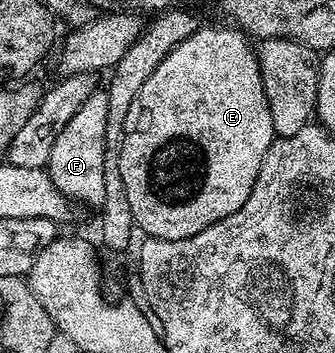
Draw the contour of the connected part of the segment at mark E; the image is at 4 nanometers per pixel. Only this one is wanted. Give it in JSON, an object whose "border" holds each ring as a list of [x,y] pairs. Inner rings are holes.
{"border":[[[201,25],[194,34],[186,37],[186,41],[177,45],[164,58],[162,65],[158,65],[158,69],[154,69],[154,73],[150,73],[150,81],[146,81],[146,85],[142,85],[136,98],[136,104],[132,106],[128,114],[124,140],[120,146],[122,185],[126,185],[126,198],[130,200],[133,224],[139,230],[141,227],[145,231],[143,233],[145,236],[153,239],[178,241],[186,237],[194,237],[198,233],[202,233],[202,229],[230,217],[230,213],[238,213],[238,209],[242,209],[242,205],[246,205],[246,197],[250,197],[250,189],[254,189],[254,181],[258,177],[258,169],[262,169],[262,157],[266,157],[266,149],[270,149],[273,139],[277,138],[274,121],[270,117],[270,105],[266,101],[266,93],[262,85],[260,63],[256,59],[253,44],[243,31],[231,25],[223,26]]]}

